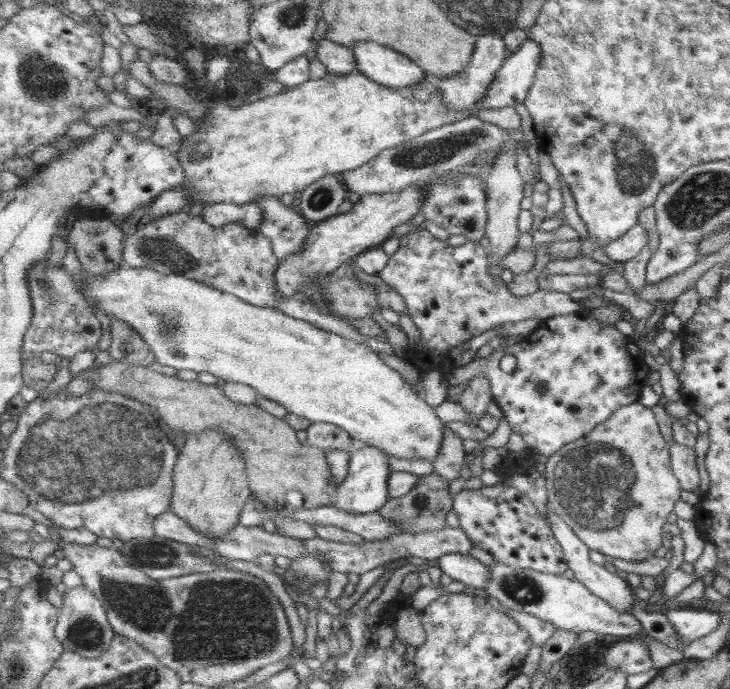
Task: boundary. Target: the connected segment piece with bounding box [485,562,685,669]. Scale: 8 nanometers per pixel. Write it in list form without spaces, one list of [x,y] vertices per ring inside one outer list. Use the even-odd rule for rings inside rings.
[[[494,562],[490,565],[490,581],[485,591],[490,597],[497,598],[506,608],[533,614],[541,620],[552,622],[559,630],[575,633],[592,630],[598,632],[600,637],[609,636],[609,638],[615,639],[619,635],[641,639],[649,647],[654,666],[658,669],[685,660],[681,651],[673,649],[647,634],[635,615],[617,611],[606,600],[593,594],[591,590],[575,578],[569,579],[558,574],[547,574],[530,568]]]

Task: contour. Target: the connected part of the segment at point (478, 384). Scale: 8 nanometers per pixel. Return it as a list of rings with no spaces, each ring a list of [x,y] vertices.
[[[478,374],[469,380],[467,388],[459,398],[459,402],[470,412],[470,419],[467,422],[469,425],[479,424],[479,420],[491,406],[491,400],[494,400],[492,386],[484,374]]]

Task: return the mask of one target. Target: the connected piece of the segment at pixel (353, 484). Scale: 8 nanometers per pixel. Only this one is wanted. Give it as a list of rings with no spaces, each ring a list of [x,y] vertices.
[[[371,445],[351,451],[349,477],[337,488],[335,505],[342,511],[365,514],[383,509],[391,498],[389,478],[392,475],[389,457],[380,449]]]

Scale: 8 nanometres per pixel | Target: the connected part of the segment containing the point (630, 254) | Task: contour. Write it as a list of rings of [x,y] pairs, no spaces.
[[[640,223],[617,242],[611,242],[605,246],[604,252],[607,257],[615,263],[627,264],[633,258],[640,256],[640,252],[645,250],[649,244],[649,234]]]

